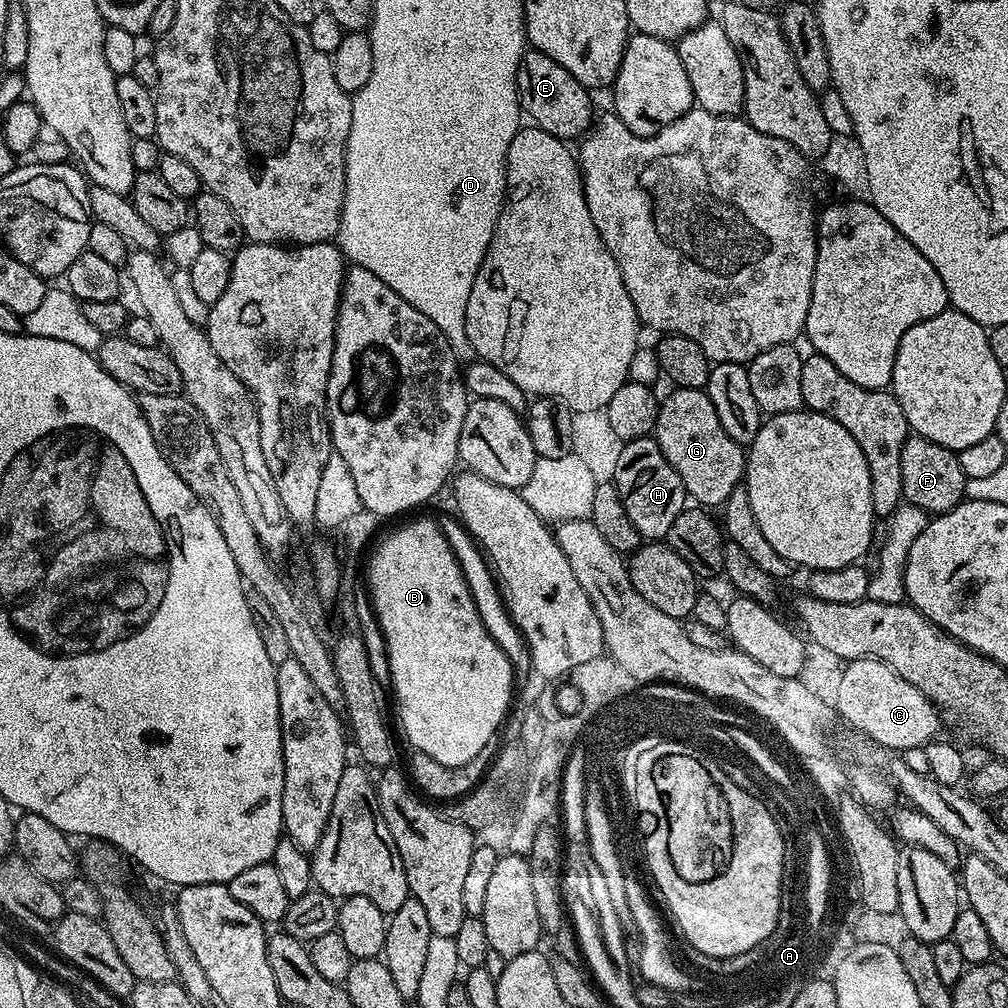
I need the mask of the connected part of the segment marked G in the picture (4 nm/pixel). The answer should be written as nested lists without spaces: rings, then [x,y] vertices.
[[[673,387],[671,391],[665,400],[663,397],[659,401],[656,409],[655,442],[662,454],[666,454],[666,462],[678,470],[685,493],[691,499],[693,496],[697,505],[723,506],[745,479],[745,449],[722,430],[718,410],[714,410],[714,402],[710,402],[705,389]]]

